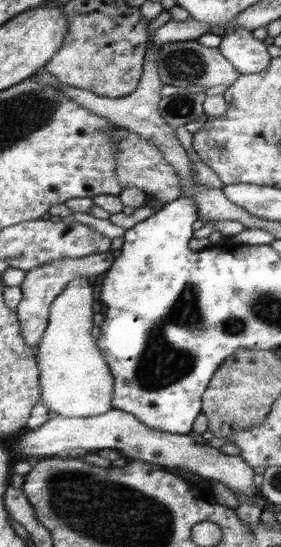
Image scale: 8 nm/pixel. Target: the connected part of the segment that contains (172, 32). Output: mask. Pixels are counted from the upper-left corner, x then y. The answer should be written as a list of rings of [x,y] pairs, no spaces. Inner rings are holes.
[[[190,17],[184,22],[176,22],[171,19],[161,28],[155,31],[149,30],[147,38],[150,38],[151,43],[159,46],[163,43],[197,41],[199,36],[209,33],[209,30],[214,27],[215,25],[209,25],[209,23],[200,22]]]

